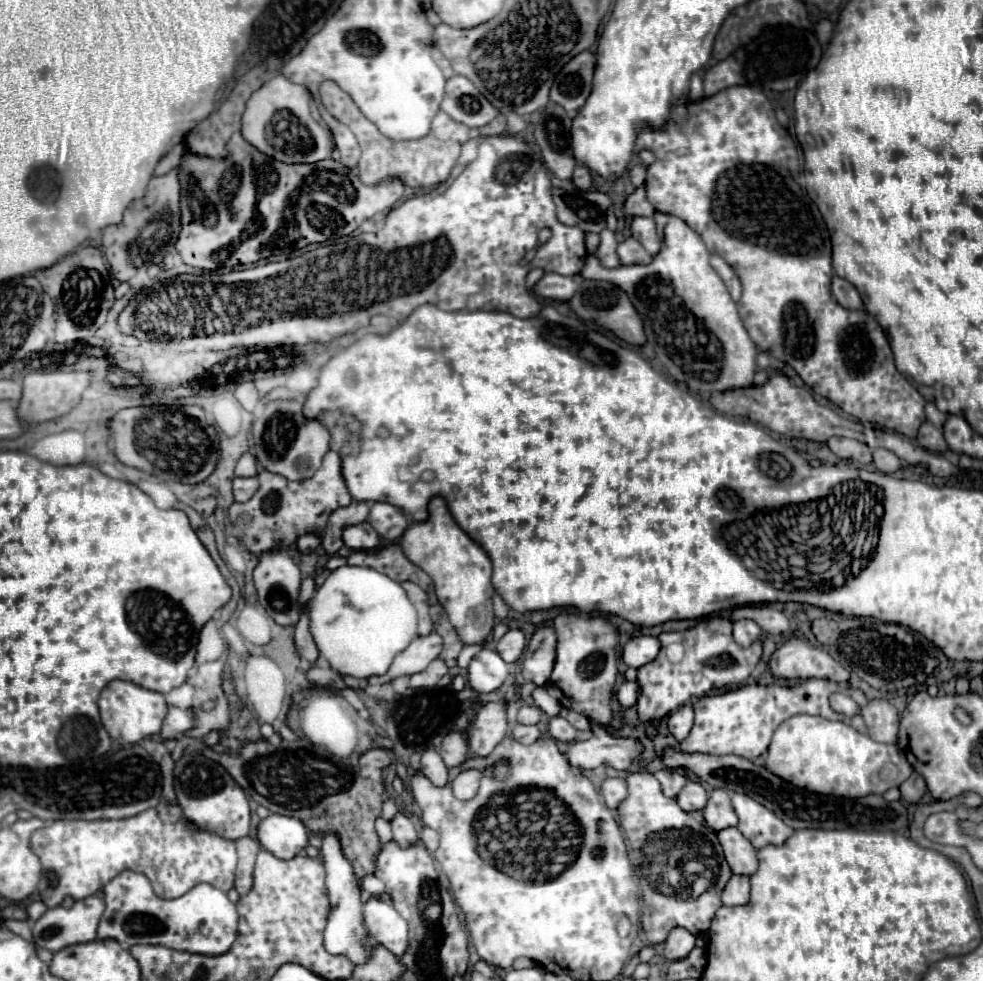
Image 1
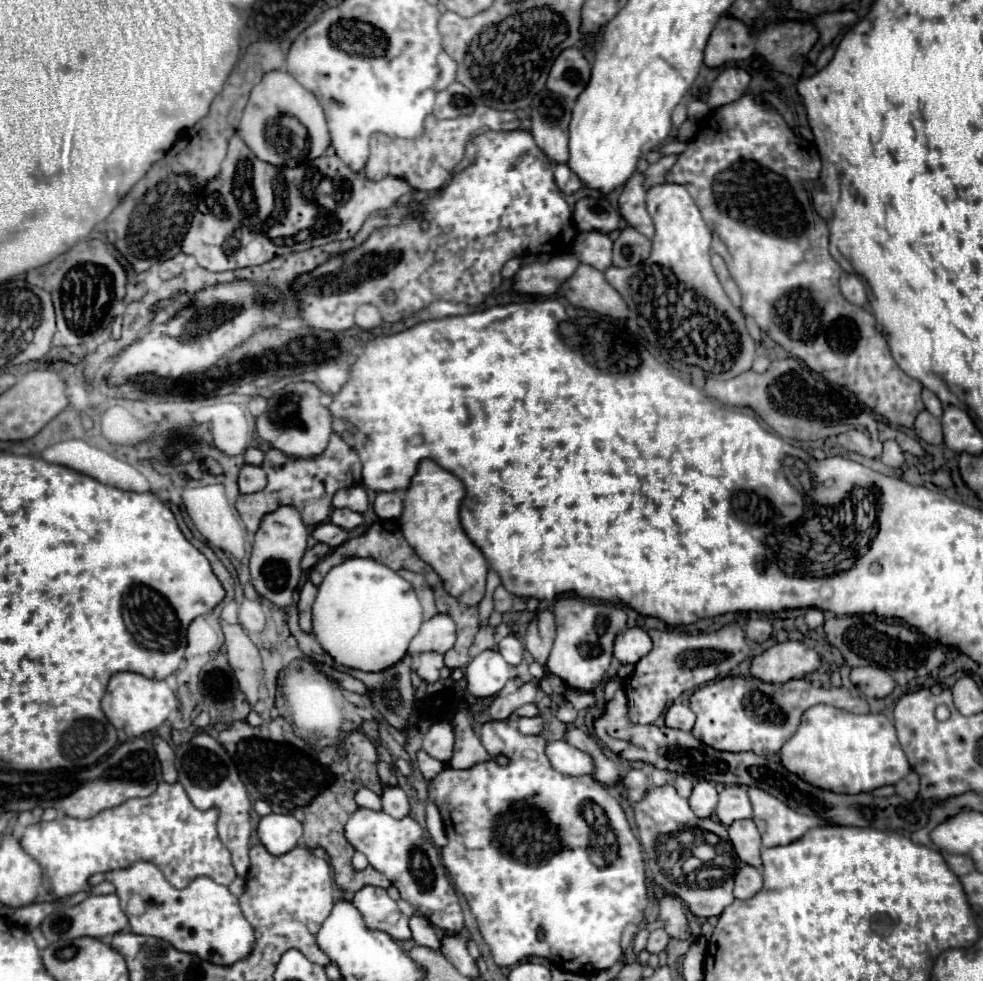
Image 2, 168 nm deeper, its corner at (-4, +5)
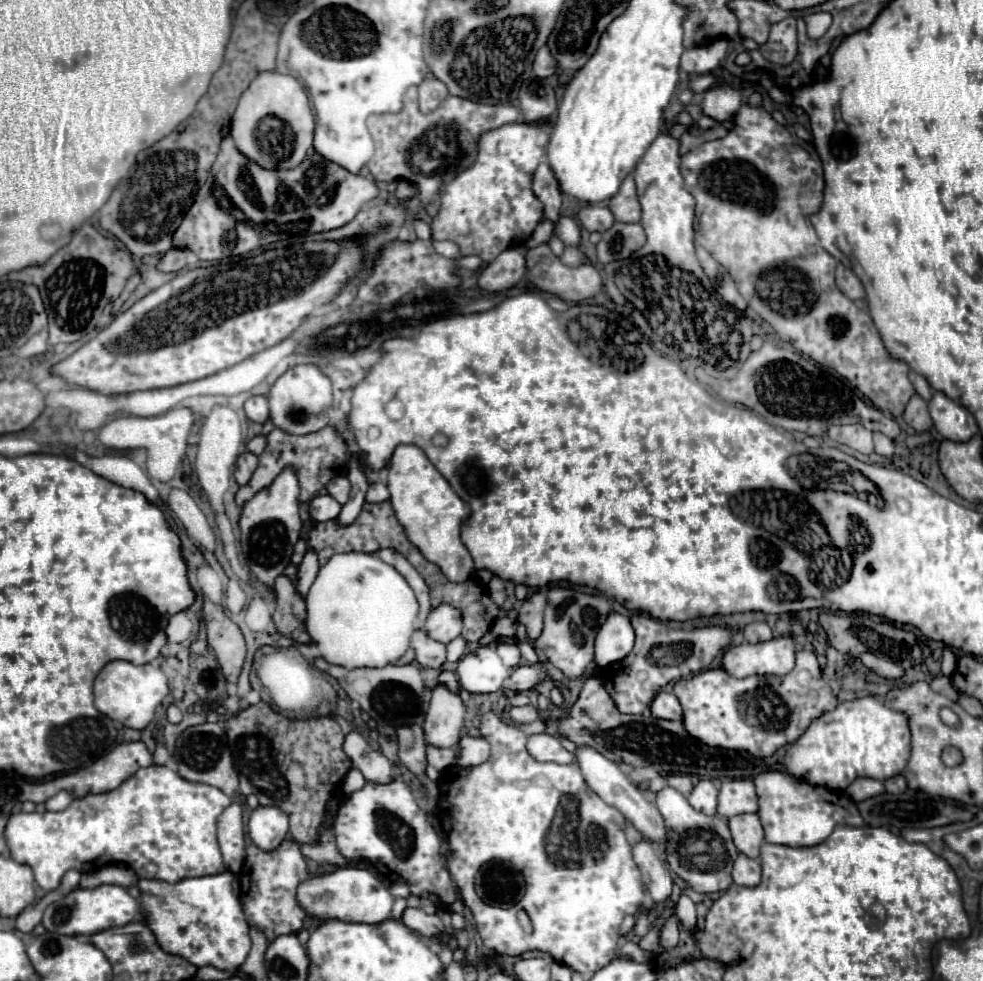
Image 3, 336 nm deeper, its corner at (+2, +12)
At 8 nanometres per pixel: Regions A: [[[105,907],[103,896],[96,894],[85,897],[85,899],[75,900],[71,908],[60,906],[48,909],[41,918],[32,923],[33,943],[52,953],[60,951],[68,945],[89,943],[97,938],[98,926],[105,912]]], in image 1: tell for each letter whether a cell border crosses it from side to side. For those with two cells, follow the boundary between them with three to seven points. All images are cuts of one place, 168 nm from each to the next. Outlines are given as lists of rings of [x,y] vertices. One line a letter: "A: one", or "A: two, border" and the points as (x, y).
A: one

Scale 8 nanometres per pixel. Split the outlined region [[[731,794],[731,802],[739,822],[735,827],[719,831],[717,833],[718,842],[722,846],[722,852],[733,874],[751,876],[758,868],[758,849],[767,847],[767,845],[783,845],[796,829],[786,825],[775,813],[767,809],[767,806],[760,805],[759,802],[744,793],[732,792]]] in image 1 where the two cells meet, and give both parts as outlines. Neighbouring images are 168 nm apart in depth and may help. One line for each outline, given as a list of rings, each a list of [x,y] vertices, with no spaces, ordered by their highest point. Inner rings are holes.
[[[732,792],[731,794],[731,802],[739,818],[736,827],[755,847],[755,850],[767,845],[783,845],[796,831],[755,799],[751,799],[744,793]]]
[[[736,826],[719,831],[717,837],[733,874],[751,876],[756,872],[758,850],[755,850],[755,847]]]

